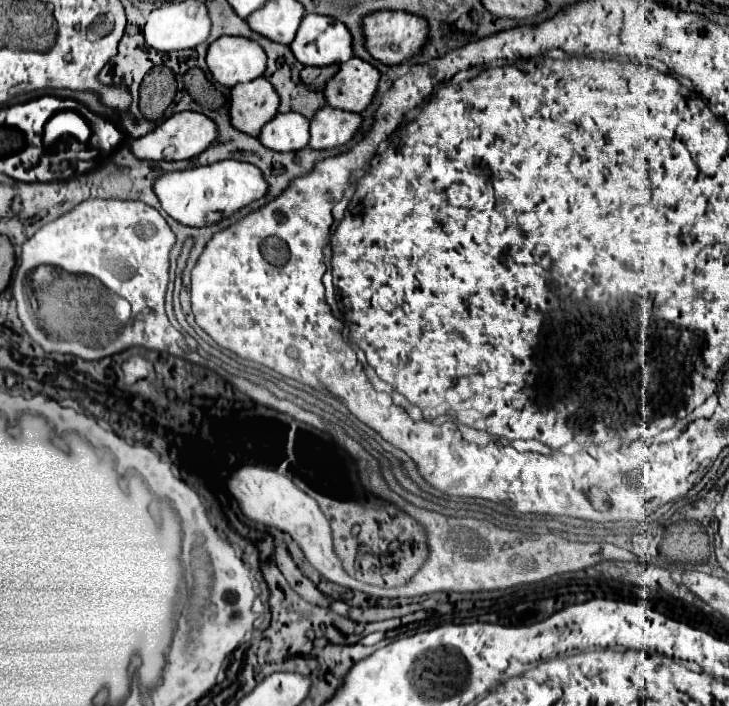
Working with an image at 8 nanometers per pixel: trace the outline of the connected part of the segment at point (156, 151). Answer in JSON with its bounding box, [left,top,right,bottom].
[131,111,219,161]

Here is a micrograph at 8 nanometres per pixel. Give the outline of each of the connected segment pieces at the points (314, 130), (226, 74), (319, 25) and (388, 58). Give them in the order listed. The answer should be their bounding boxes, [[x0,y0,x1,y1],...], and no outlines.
[[311,107,363,149],[207,37,265,87],[289,15,355,67],[365,11,429,65]]

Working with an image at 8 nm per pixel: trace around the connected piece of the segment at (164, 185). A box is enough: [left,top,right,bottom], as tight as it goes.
[153,159,269,227]

